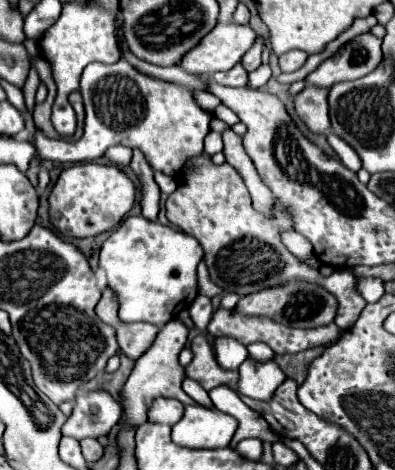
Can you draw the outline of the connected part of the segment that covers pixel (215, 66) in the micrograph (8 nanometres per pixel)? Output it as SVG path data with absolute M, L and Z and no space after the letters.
M216 24L216 28L200 40L180 62L188 74L214 74L230 70L252 48L256 32L250 26Z

